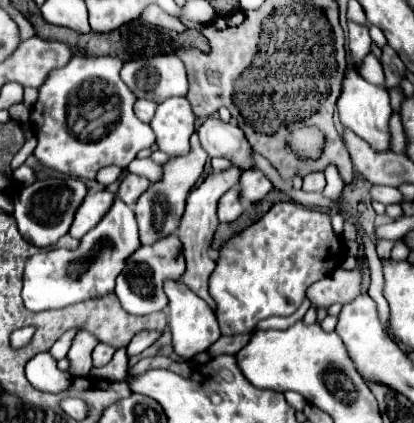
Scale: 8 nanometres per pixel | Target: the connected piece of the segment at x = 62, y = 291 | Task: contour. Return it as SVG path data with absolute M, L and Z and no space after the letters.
M114 198L112 208L104 218L92 228L82 240L78 250L50 248L40 250L30 256L24 264L24 290L22 300L28 310L50 310L50 308L66 308L70 304L96 298L114 290L114 280L124 268L124 260L140 246L140 238L136 234L136 218L132 208L120 198Z

